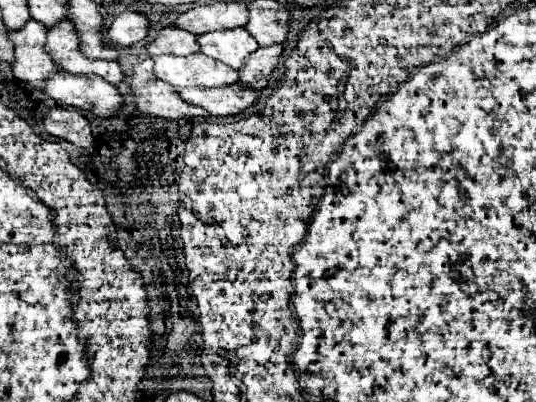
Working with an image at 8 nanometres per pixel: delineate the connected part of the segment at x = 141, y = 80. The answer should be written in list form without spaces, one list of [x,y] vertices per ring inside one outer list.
[[[151,58],[133,66],[131,96],[135,100],[135,108],[149,116],[159,116],[167,120],[207,116],[203,108],[183,102],[173,86],[155,76]]]

